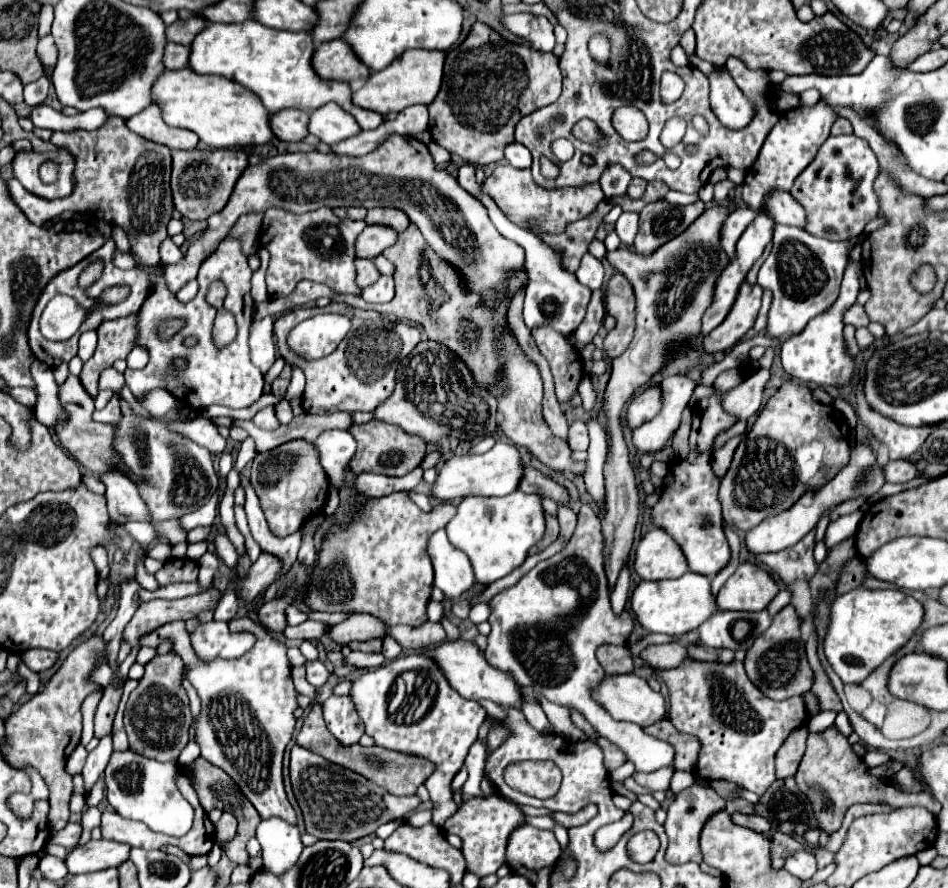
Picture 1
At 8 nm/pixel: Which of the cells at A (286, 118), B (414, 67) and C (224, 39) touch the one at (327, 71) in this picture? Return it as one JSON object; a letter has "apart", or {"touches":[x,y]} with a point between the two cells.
{"A":"apart","B":{"touches":[365,81]},"C":{"touches":[321,77]}}

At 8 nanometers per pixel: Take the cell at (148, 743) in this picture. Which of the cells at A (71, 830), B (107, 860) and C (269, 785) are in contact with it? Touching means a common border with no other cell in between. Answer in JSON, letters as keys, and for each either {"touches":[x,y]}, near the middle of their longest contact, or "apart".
{"A":"apart","B":"apart","C":{"touches":[182,660]}}

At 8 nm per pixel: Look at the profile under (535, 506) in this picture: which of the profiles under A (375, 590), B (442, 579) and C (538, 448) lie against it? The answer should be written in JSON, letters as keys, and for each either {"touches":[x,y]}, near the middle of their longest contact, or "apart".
{"A":{"touches":[453,517]},"B":{"touches":[463,552]},"C":"apart"}

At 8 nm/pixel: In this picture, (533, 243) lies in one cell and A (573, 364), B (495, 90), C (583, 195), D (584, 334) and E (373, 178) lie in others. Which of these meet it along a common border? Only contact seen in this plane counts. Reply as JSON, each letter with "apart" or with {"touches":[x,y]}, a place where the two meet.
{"A":{"touches":[551,326]},"B":{"touches":[469,162]},"C":{"touches":[502,210]},"D":{"touches":[578,324]},"E":{"touches":[490,218]}}

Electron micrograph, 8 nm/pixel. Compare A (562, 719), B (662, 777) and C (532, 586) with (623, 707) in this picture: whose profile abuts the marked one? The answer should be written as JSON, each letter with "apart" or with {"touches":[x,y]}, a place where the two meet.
{"A":"apart","B":"apart","C":{"touches":[607,711]}}

